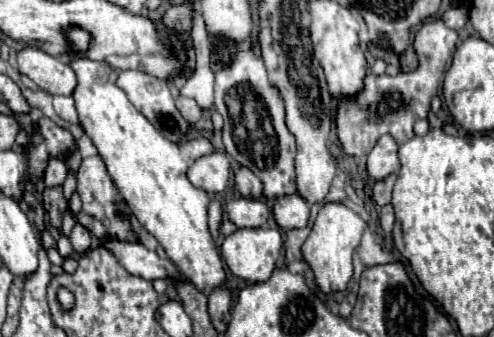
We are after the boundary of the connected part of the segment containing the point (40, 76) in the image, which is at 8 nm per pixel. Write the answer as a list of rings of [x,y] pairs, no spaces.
[[[34,46],[22,48],[16,54],[16,60],[20,74],[34,80],[42,90],[50,94],[72,94],[76,86],[76,76],[68,64]]]

